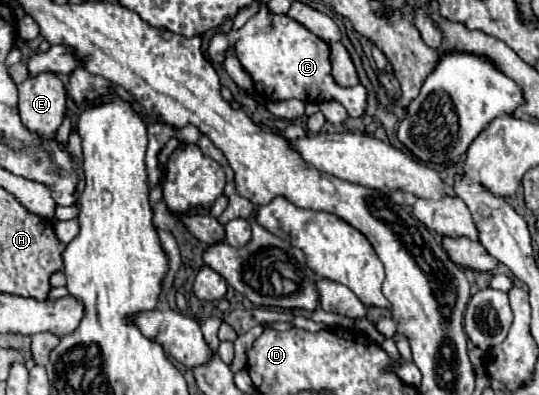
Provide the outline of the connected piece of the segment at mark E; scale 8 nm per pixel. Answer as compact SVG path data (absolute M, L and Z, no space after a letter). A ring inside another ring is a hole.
M55 73L27 77L19 85L19 117L23 125L43 137L53 139L65 117L65 89Z

